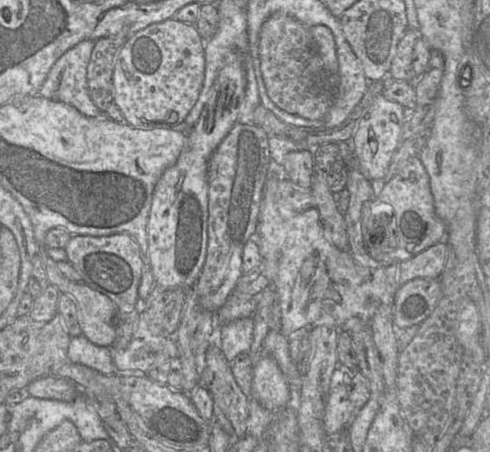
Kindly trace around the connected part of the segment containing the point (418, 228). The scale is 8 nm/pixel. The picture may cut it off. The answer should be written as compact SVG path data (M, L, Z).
M419 156L409 158L401 171L385 184L377 198L394 210L396 246L389 257L395 258L396 262L409 260L448 237L448 224L436 214L430 177Z

